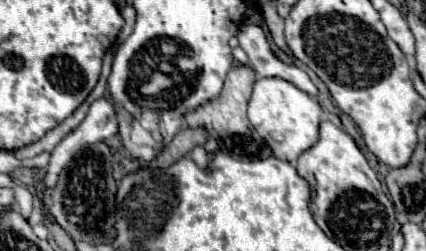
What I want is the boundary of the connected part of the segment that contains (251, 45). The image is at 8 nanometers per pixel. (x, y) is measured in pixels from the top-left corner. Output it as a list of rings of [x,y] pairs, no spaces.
[[[242,24],[238,30],[238,40],[242,50],[248,54],[252,68],[260,76],[278,76],[292,84],[296,84],[300,90],[308,92],[310,96],[316,96],[316,86],[310,82],[306,72],[302,72],[298,66],[280,62],[270,48],[266,34],[256,24]]]

